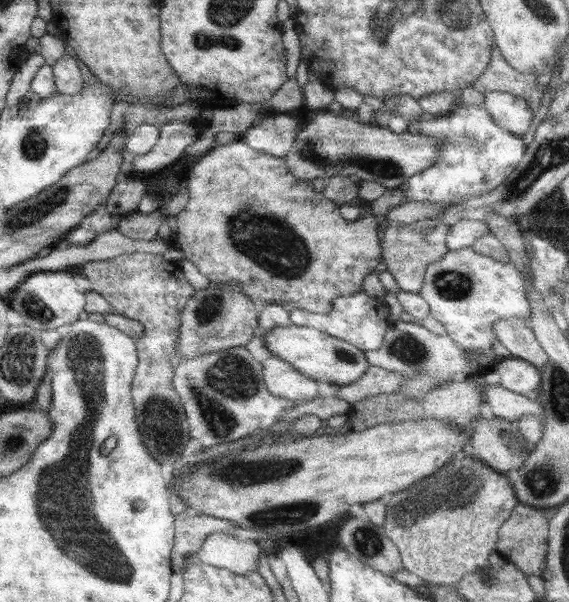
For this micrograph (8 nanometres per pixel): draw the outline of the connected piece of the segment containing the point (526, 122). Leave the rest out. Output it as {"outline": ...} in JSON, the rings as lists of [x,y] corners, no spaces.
{"outline":[[[488,91],[484,94],[484,109],[491,115],[498,127],[510,133],[524,135],[534,119],[534,110],[524,98],[502,91]]]}

